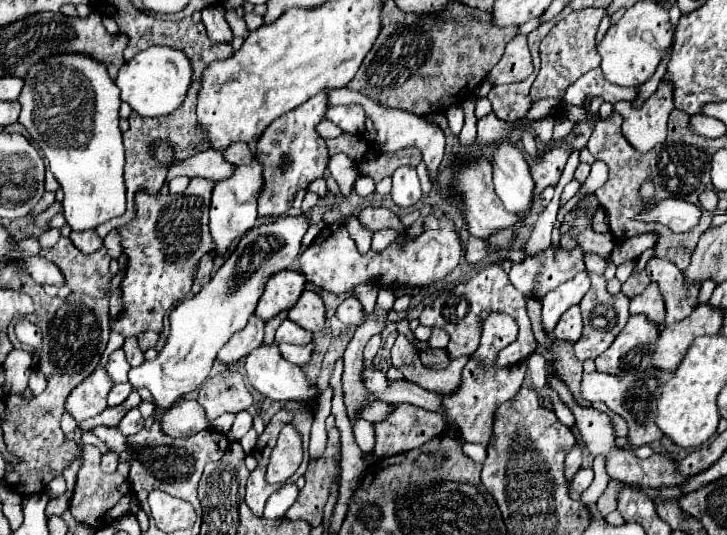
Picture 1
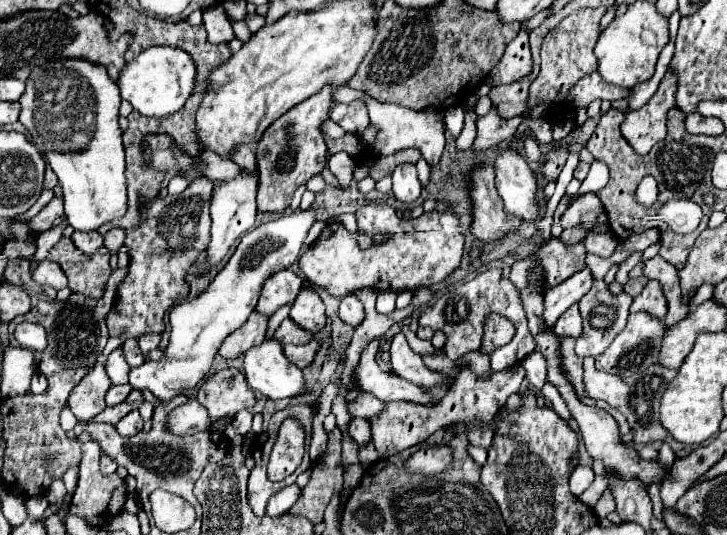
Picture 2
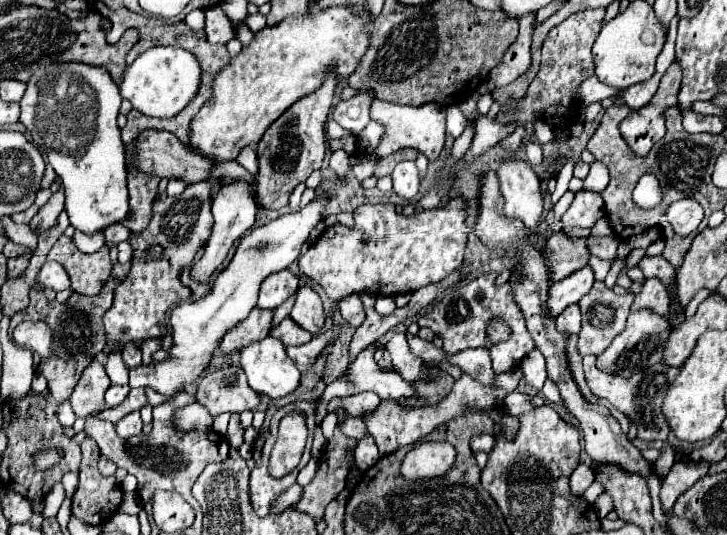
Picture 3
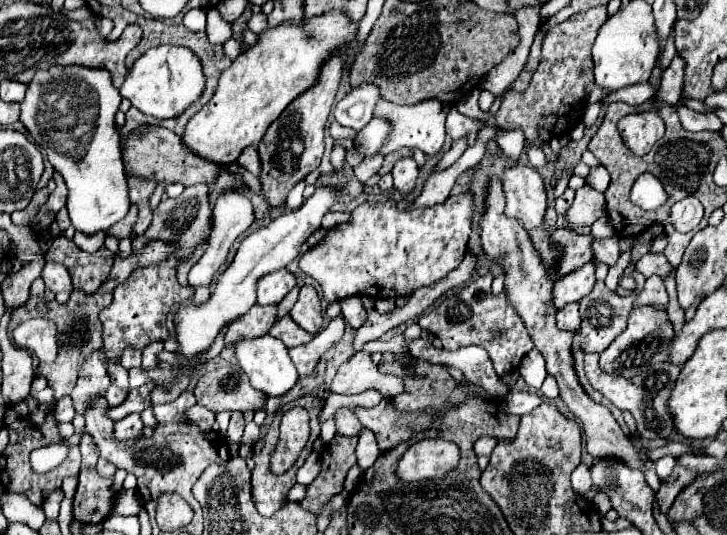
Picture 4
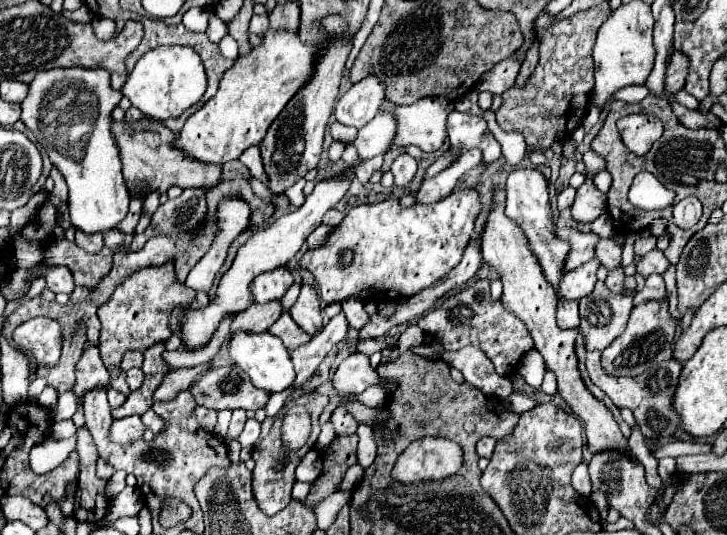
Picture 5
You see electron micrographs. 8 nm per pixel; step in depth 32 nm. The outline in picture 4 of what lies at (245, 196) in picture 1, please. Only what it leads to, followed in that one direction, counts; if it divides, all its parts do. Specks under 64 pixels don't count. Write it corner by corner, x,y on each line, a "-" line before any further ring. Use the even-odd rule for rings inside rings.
238,190
224,192
224,194
218,198
216,206
214,206
214,226
212,226
212,234
210,234
210,248
208,248
208,250
204,252
204,256
192,266
192,270
190,270
190,274
188,274
188,286
192,286
192,288
210,286
210,282
212,282
216,270
224,264
226,254
228,254
232,242
234,242
240,234
244,234
244,232
252,226
252,222
254,222
254,210
252,210
250,200
248,200
244,194
240,194

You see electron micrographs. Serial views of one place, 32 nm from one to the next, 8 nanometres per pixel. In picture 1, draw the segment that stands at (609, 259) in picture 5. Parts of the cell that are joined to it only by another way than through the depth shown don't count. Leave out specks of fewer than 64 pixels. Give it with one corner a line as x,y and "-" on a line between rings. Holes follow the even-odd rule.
578,212
578,220
574,222
572,232
578,236
578,244
584,248
584,252
594,252
606,258
615,248
613,235
610,232
602,234
592,230
590,220
582,212

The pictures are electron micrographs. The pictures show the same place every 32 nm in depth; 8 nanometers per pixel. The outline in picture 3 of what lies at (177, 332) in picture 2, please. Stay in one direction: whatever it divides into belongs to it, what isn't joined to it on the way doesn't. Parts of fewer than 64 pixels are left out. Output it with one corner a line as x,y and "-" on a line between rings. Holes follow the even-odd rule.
316,190
316,196
298,212
284,214
264,226
254,228
240,240
240,246
226,266
224,272
218,274
214,288
210,294
198,302
182,302
170,316
172,322
172,338
174,346
170,350
170,360
154,361
152,366
140,366
130,370
130,388
150,386
164,396
176,394
178,388
192,384
208,366
212,350
218,340
228,332
228,328
236,326
248,312
256,306
258,286
260,282
278,270
288,268
298,256
302,244
308,240
310,232
320,224
324,208
328,206
330,196
324,190

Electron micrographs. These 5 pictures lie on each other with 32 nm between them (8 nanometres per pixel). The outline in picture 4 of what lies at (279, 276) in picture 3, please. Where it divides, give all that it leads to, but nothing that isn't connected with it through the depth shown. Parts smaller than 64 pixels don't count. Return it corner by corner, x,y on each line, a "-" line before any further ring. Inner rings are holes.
286,268
278,270
278,272
270,272
256,282
258,304
262,304
262,306
278,304
294,286
296,286
296,278

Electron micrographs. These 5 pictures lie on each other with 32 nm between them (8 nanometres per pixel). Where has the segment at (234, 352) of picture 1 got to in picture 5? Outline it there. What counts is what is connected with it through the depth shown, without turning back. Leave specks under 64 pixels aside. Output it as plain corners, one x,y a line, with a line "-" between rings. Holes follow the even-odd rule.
272,300
266,304
258,304
252,302
246,310
238,312
230,332
234,330
248,330
248,332
264,332
268,330
282,314
282,302
280,300

